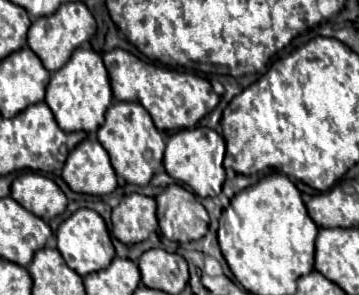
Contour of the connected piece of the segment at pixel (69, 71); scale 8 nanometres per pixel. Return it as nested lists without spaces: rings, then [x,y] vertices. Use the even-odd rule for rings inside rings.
[[[77,48],[71,54],[69,62],[51,74],[51,82],[49,82],[47,94],[45,94],[45,104],[51,108],[57,124],[63,132],[81,130],[87,134],[95,134],[103,126],[107,108],[113,104],[111,84],[109,84],[109,76],[107,76],[101,56],[95,50]]]

